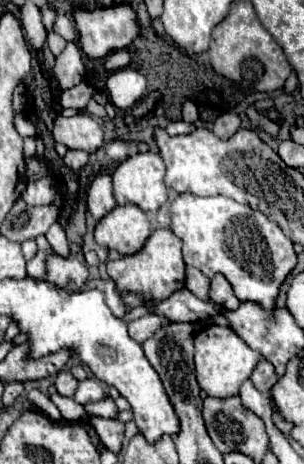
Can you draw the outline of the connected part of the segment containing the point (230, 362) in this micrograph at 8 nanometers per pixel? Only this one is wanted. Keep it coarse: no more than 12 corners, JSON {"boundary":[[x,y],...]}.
{"boundary":[[230,327],[194,333],[208,397],[238,395],[262,355]]}

